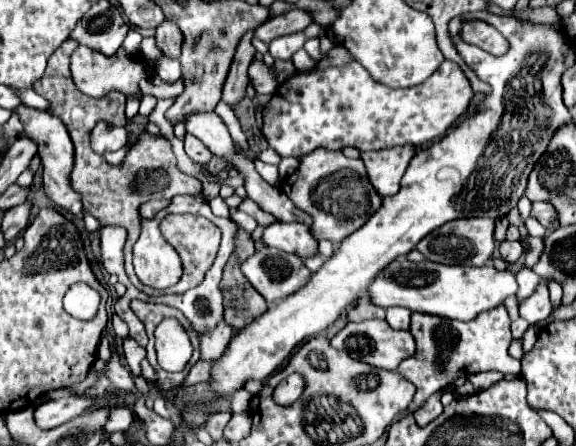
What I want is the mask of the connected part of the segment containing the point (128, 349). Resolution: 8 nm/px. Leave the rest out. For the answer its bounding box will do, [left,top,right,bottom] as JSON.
[123,336,146,378]

